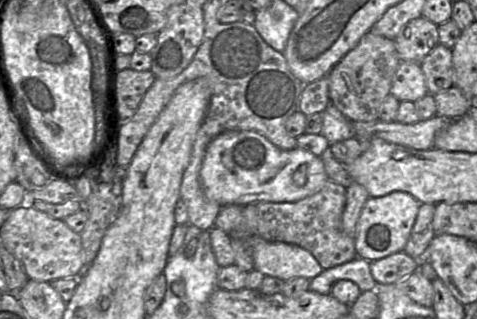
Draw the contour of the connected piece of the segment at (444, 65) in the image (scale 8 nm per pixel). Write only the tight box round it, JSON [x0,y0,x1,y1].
[420,44,454,95]

